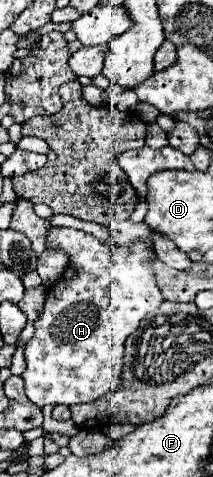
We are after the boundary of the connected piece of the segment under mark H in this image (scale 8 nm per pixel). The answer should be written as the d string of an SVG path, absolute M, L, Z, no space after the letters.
M60 226L48 228L46 248L68 254L68 268L66 274L48 290L44 310L34 322L34 338L26 344L24 350L26 370L22 380L26 384L26 396L40 408L48 404L72 406L82 402L96 402L106 392L118 390L126 338L138 328L146 314L154 312L164 302L152 270L154 248L146 240L136 240L128 246L108 246L92 234Z

